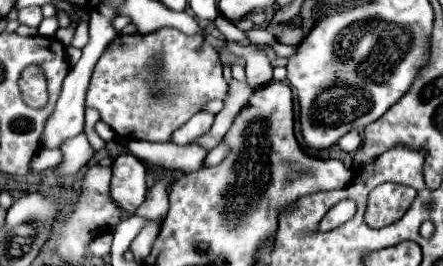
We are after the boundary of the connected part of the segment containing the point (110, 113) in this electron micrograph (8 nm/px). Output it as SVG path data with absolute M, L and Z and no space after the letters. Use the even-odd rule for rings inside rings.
M158 29L148 35L118 35L102 53L98 59L88 95L86 95L86 107L94 107L102 121L110 125L110 129L120 139L144 139L144 141L168 141L170 133L184 125L194 113L198 113L208 101L220 99L224 101L228 95L228 83L224 83L222 77L222 63L218 59L218 53L202 35L184 35L178 29ZM100 81L104 81L104 87L110 87L106 91L100 91Z

